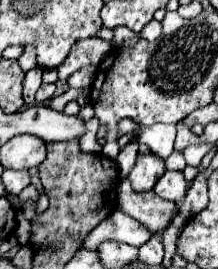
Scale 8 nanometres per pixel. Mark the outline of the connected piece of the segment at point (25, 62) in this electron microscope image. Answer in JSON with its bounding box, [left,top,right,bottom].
[18,47,36,71]

